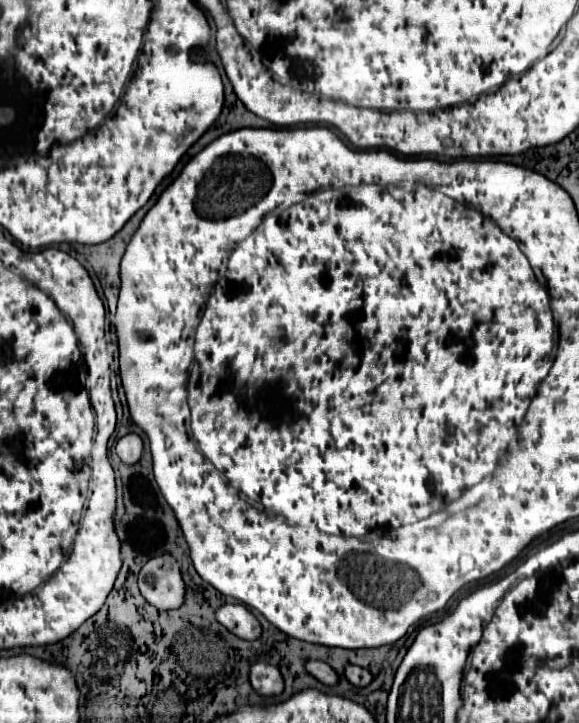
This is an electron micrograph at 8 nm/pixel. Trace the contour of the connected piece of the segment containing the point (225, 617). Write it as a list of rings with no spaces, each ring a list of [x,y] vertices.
[[[223,604],[215,610],[215,618],[229,632],[243,640],[255,640],[261,634],[261,624],[243,604]]]

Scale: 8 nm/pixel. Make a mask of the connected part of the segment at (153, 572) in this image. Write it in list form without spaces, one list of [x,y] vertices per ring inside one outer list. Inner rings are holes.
[[[171,556],[149,560],[139,572],[139,590],[157,610],[171,610],[183,604],[185,584],[177,562]]]

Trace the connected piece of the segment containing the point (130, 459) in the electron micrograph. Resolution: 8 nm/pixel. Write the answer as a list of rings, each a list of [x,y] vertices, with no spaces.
[[[127,434],[117,442],[115,450],[117,450],[117,456],[121,458],[121,462],[131,466],[131,464],[139,462],[141,452],[143,452],[143,442],[137,434]]]

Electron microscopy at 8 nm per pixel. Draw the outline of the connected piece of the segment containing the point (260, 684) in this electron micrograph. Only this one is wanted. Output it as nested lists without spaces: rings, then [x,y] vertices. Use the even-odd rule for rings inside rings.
[[[257,662],[251,666],[249,682],[251,682],[253,690],[261,696],[277,696],[283,692],[281,672],[267,662]]]

